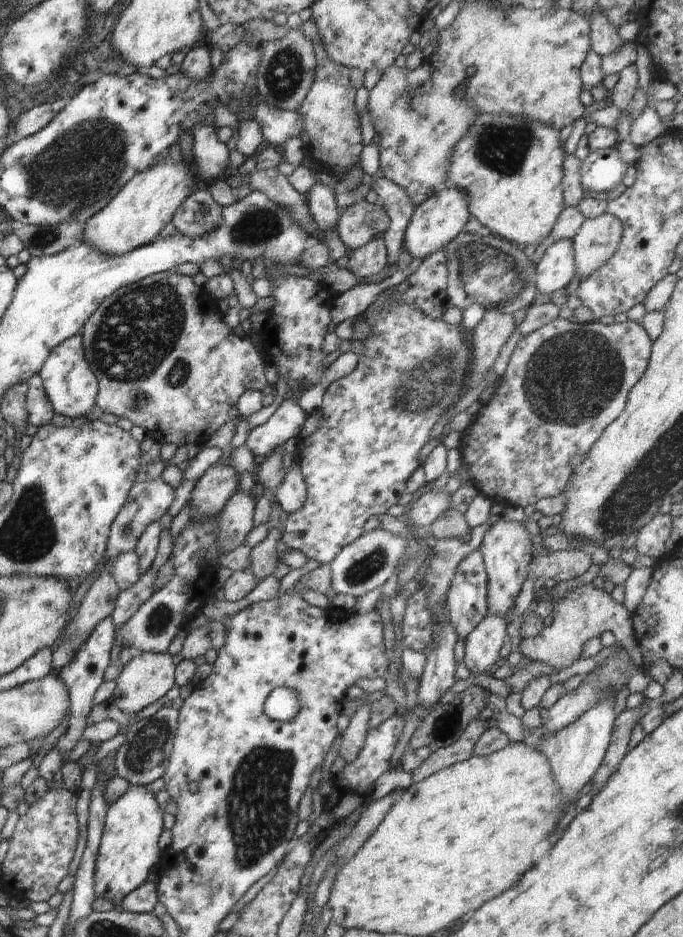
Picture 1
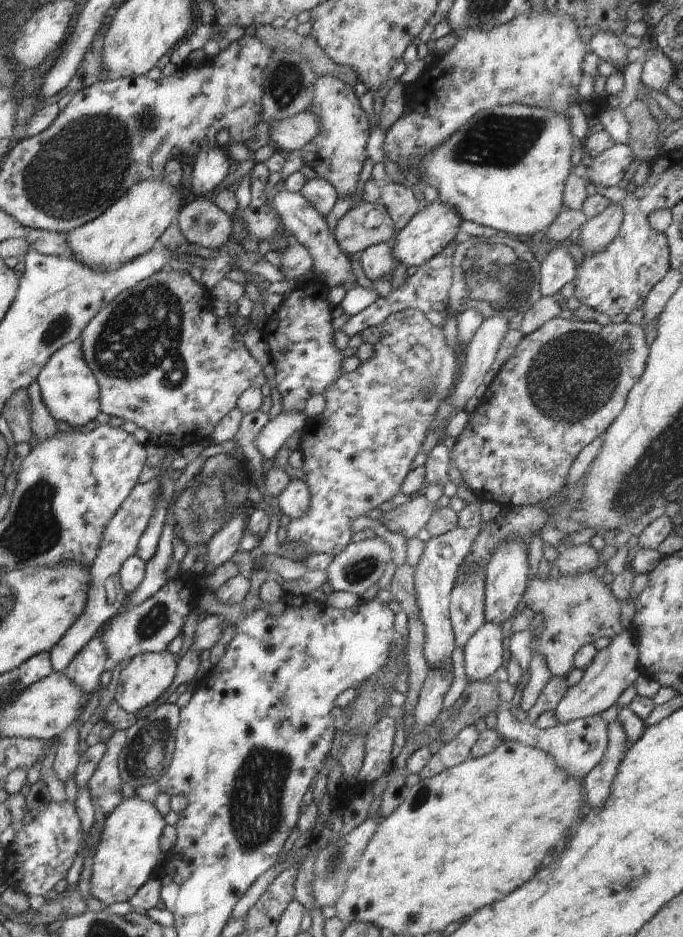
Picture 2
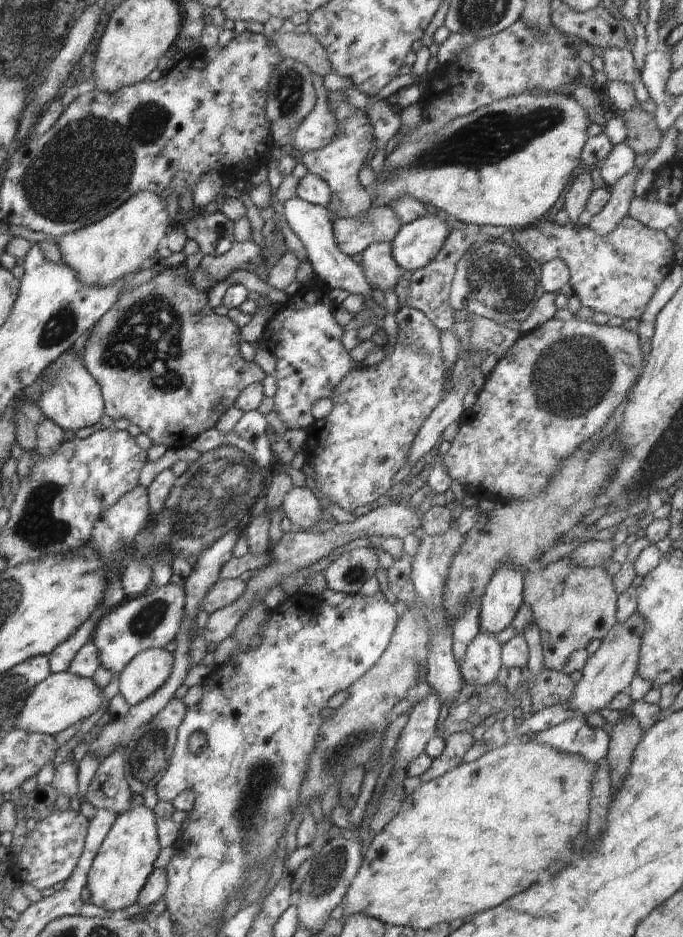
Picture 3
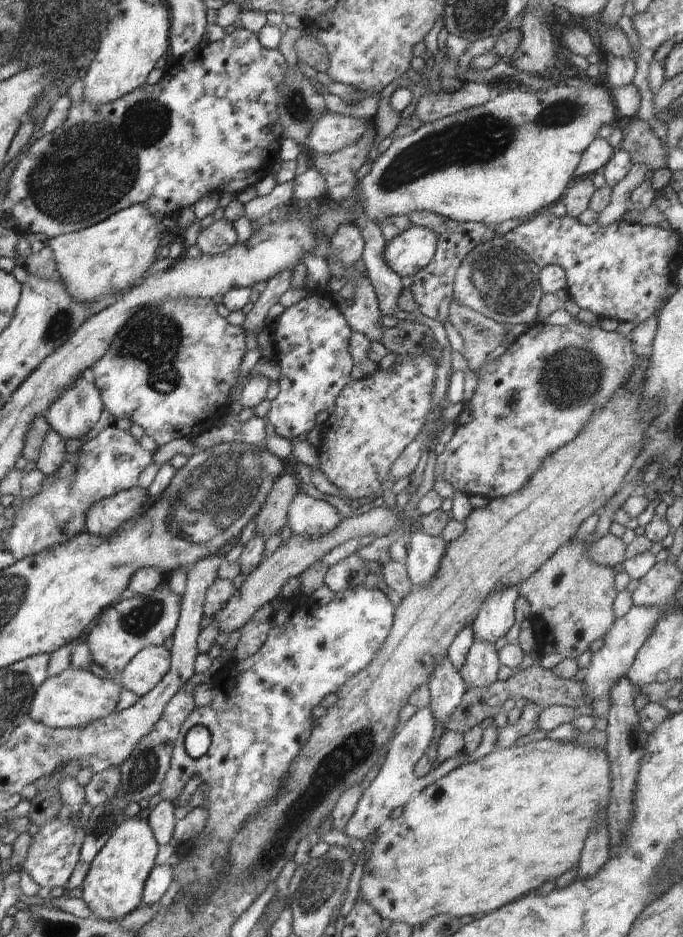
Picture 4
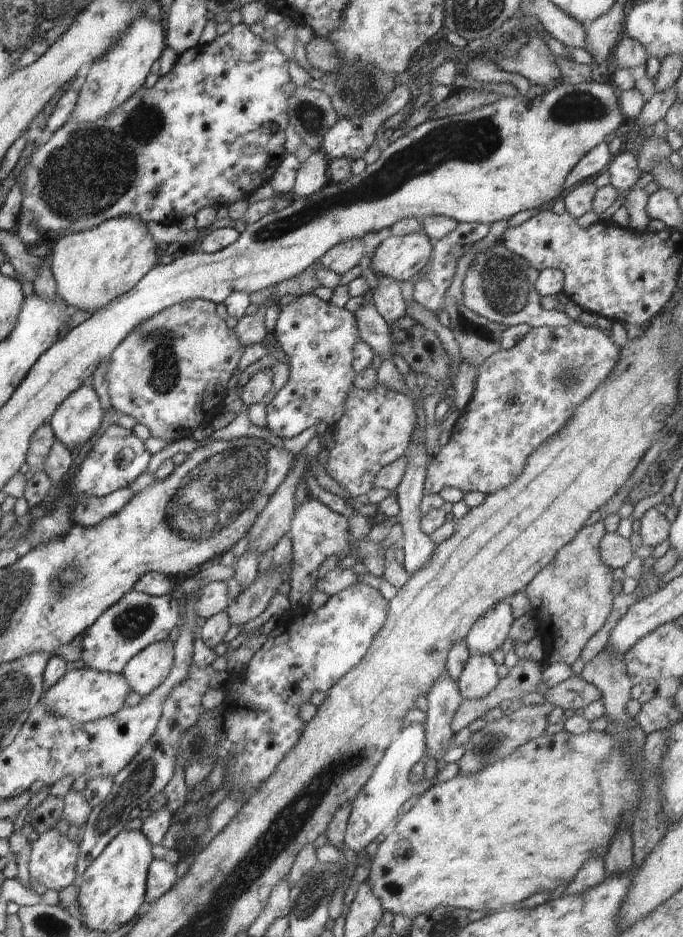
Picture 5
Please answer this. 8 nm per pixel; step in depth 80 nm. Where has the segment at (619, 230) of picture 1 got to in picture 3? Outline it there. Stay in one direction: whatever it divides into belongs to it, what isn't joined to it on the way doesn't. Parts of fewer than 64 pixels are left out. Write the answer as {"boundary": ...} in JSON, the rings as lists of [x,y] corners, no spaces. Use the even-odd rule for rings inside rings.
{"boundary":[[[634,165],[610,187],[609,201],[598,214],[593,215],[588,228],[599,235],[605,235],[618,226],[618,223],[628,214],[632,197],[635,196],[634,185],[639,179],[642,169]]]}

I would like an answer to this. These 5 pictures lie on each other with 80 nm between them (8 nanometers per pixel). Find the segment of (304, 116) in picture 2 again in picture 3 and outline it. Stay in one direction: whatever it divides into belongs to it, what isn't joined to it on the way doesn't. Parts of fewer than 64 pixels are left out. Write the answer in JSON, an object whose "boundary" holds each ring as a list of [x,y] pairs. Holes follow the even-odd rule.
{"boundary":[[[311,74],[311,78],[316,93],[315,107],[292,135],[288,148],[294,154],[323,149],[334,142],[341,127],[335,114],[328,109],[328,92],[323,85],[323,77],[319,74]]]}

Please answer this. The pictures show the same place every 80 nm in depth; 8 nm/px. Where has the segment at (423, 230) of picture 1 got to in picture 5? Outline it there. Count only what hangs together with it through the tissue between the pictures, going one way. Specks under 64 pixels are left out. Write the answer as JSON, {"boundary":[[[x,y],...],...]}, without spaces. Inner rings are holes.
{"boundary":[[[424,232],[408,236],[390,235],[375,248],[372,260],[365,263],[376,274],[377,278],[386,277],[402,284],[404,280],[410,281],[413,276],[422,272],[425,266],[429,264],[433,254],[433,241]]]}

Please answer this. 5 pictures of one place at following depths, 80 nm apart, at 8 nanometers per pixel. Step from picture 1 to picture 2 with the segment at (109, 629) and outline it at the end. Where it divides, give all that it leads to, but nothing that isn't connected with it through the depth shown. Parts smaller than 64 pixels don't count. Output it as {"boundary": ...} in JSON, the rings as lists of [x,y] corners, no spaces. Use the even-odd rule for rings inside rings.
{"boundary":[[[98,633],[76,654],[63,673],[90,696],[94,693],[100,675],[108,668],[110,668],[110,664],[105,645],[101,634]],[[77,720],[70,725],[57,739],[58,750],[56,752],[54,776],[60,782],[66,782],[75,775],[75,770],[79,761],[79,730],[76,728]]]}

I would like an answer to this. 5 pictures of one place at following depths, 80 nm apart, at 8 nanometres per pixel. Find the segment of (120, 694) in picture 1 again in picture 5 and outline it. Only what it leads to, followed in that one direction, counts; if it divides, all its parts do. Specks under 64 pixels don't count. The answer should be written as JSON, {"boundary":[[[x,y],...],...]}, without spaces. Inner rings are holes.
{"boundary":[[[166,639],[143,648],[124,667],[122,674],[132,691],[148,696],[168,678],[174,664],[174,643]]]}

